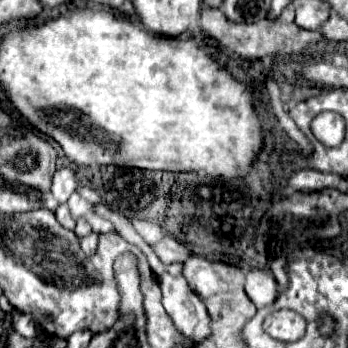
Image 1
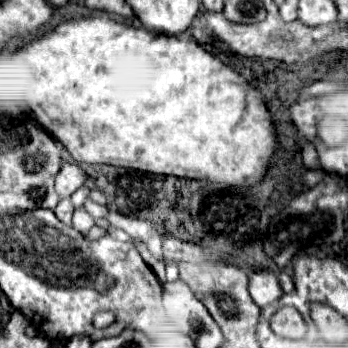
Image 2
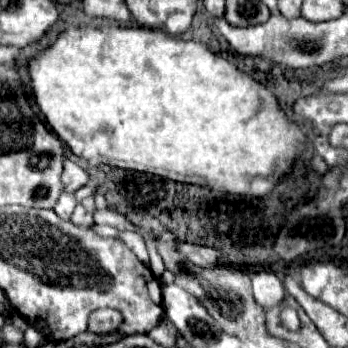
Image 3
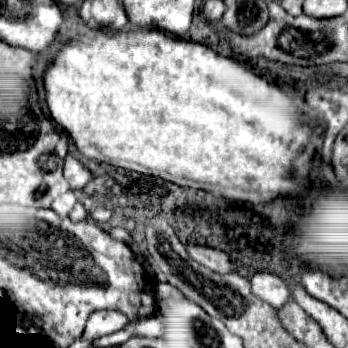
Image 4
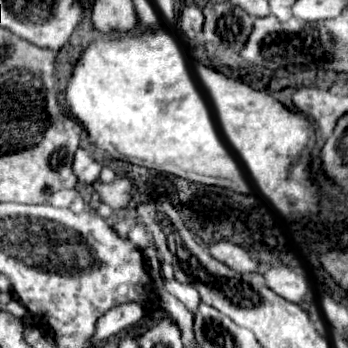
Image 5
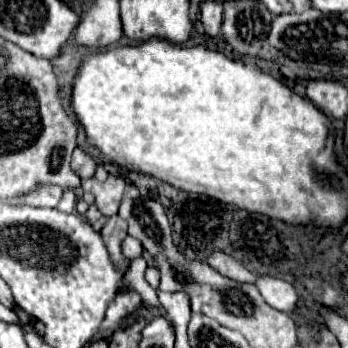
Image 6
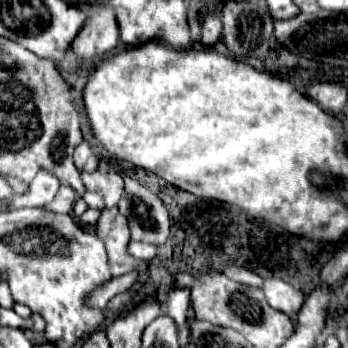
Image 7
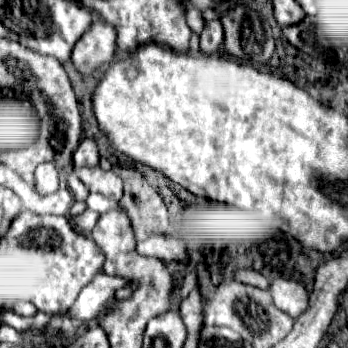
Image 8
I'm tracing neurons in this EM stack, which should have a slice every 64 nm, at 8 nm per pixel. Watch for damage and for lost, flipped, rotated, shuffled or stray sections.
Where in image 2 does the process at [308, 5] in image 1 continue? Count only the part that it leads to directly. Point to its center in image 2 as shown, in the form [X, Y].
[315, 10]

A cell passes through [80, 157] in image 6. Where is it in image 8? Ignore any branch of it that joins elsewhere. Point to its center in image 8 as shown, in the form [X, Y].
[87, 155]

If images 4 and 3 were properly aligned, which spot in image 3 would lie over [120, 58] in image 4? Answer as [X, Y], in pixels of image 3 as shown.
[120, 58]

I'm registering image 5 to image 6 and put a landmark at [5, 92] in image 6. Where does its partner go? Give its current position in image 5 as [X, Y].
[13, 88]

